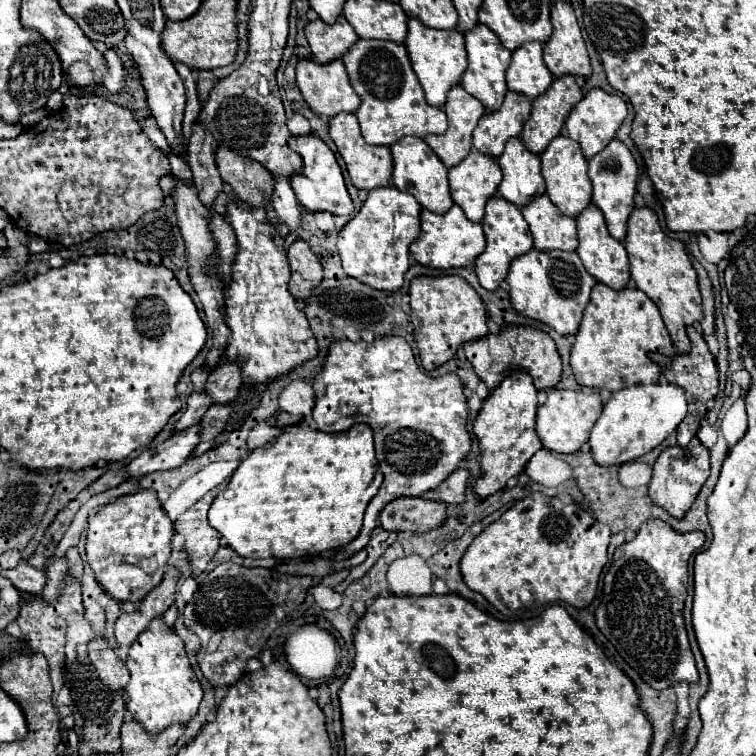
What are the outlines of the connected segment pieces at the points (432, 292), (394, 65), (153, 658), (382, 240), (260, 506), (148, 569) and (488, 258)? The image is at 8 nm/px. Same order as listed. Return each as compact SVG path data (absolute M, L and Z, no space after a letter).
M458 275L416 277L410 283L410 321L420 351L420 361L426 371L432 371L450 361L458 347L468 341L478 341L488 335L486 307L480 295Z
M360 39L352 47L352 53L344 55L342 61L348 69L352 87L362 99L356 117L360 121L362 137L368 145L390 147L392 143L400 141L406 135L416 135L416 137L442 135L448 129L446 113L426 103L424 91L410 65L404 45L396 45L390 41Z
M156 617L144 633L130 645L126 669L130 673L130 681L126 685L128 693L128 711L134 715L138 723L152 735L160 733L172 723L188 723L202 701L202 687L192 671L192 665L186 657L184 641L176 635L176 631L166 625L162 617Z
M396 187L372 189L360 213L342 227L338 237L338 253L346 275L356 277L372 289L398 291L410 267L408 247L420 235L420 211L418 201L412 195L400 193Z
M358 423L344 433L320 433L292 425L264 447L254 449L250 457L238 465L226 489L216 495L208 511L208 521L240 557L298 559L320 555L344 547L360 533L364 511L380 485L382 473L374 457L372 429L368 425Z
M144 489L144 491L138 491L138 493L134 493L134 495L118 497L114 503L100 507L96 513L92 513L92 515L88 517L88 535L86 535L86 557L88 557L88 565L90 565L90 569L94 571L94 577L96 577L96 581L100 583L100 587L102 587L108 595L112 595L116 601L134 603L134 609L136 609L136 603L142 601L142 599L162 581L162 575L164 575L164 571L166 571L166 567L168 567L168 559L170 559L170 539L172 539L172 533L174 533L174 525L172 525L172 521L168 519L168 515L164 513L164 509L162 509L156 493L152 493L152 489Z
M492 197L488 201L486 217L482 221L482 229L486 235L486 251L476 259L474 271L478 275L480 285L488 291L494 291L506 279L510 263L516 257L520 257L532 249L532 235L530 235L530 229L522 217L522 211L518 207L514 207L510 201L504 201L502 197Z

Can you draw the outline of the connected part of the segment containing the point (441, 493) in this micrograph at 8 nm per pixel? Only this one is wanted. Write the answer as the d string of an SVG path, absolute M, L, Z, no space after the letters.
M456 469L436 489L430 489L428 493L424 493L424 497L426 499L434 499L434 501L442 501L442 503L458 505L458 503L464 501L466 481L468 481L468 471L466 469Z

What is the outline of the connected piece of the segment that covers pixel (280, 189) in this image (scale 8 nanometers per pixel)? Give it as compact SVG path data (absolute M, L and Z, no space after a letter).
M272 175L274 177L274 193L272 193L272 205L278 213L278 221L286 223L292 229L300 227L300 205L294 197L294 191L290 187L290 179L282 175Z

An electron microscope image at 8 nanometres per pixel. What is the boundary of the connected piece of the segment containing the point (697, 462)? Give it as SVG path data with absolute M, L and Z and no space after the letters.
M694 437L690 441L690 457L684 457L684 451L680 447L668 447L660 453L660 457L656 459L654 467L652 467L652 479L648 483L648 495L650 501L658 507L662 507L664 511L668 511L672 517L682 519L686 515L686 511L690 509L690 505L694 503L696 495L700 493L704 481L710 475L710 455L708 449Z

